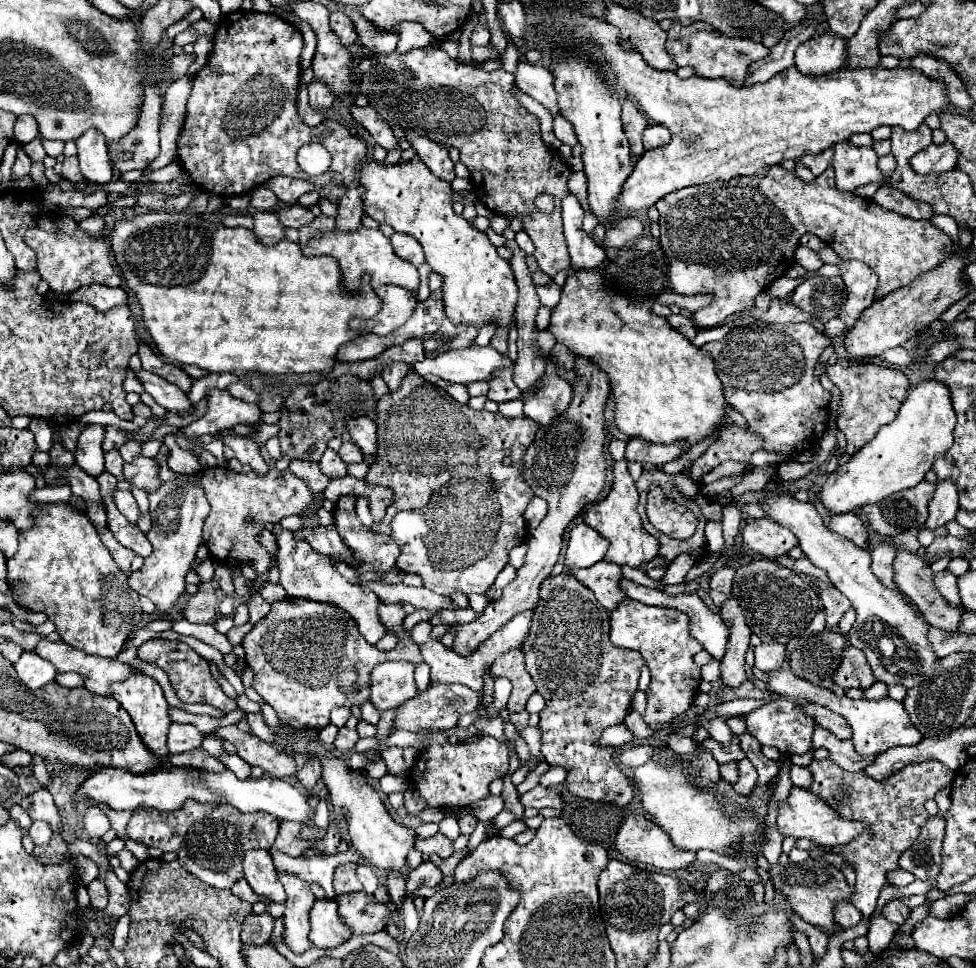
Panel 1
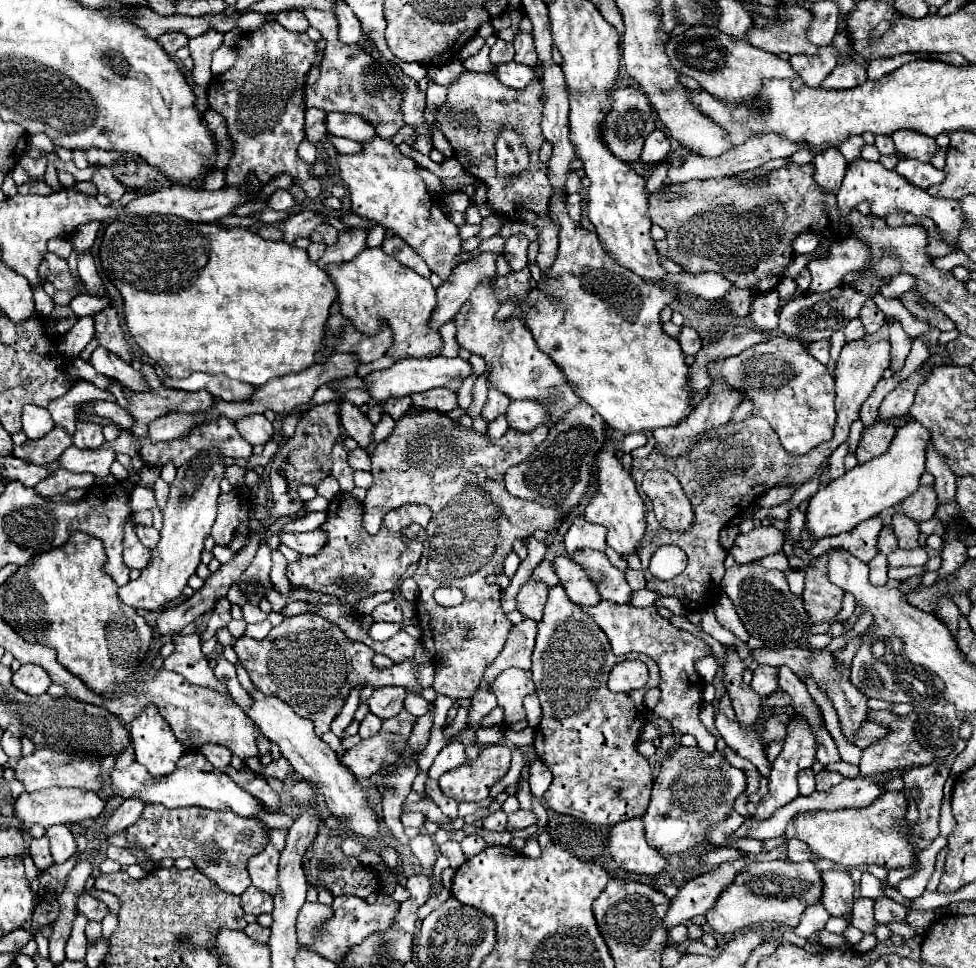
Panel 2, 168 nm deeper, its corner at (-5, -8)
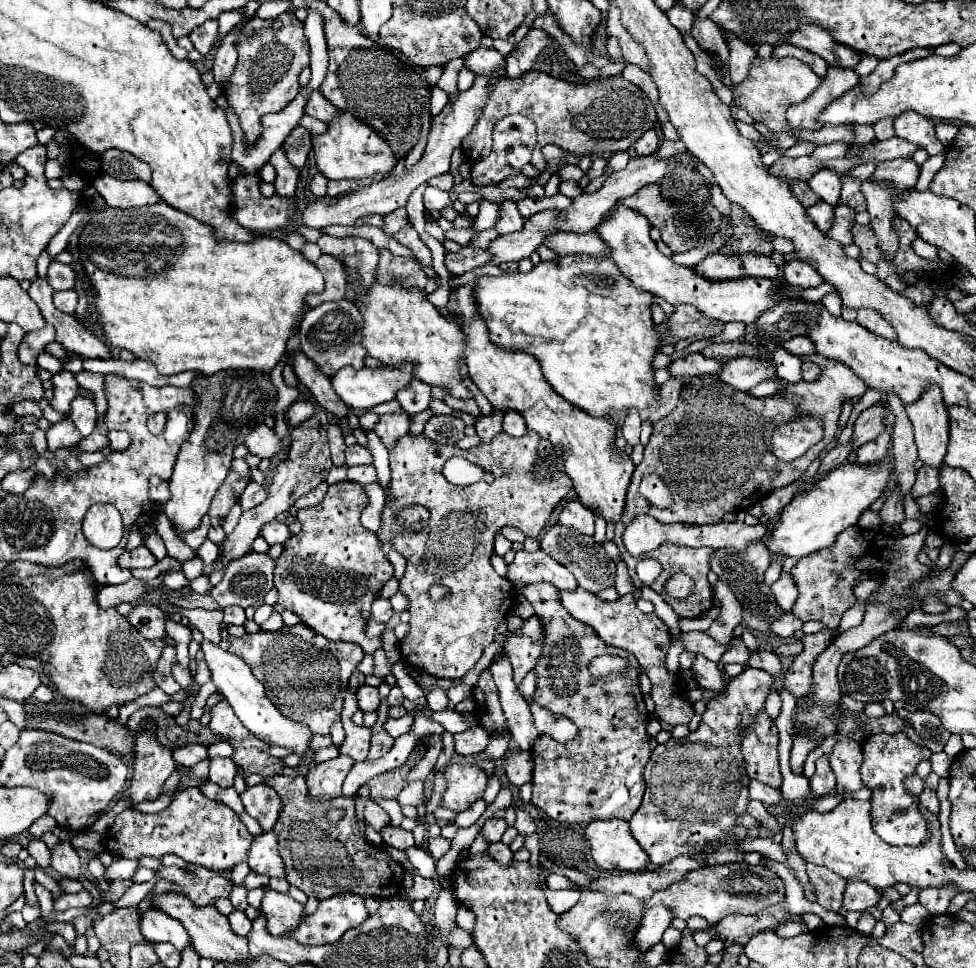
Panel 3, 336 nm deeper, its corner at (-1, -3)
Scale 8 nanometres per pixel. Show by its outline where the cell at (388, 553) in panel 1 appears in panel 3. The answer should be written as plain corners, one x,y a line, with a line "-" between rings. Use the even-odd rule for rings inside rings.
341,481
329,485
329,491
319,505
299,509
297,519
303,525
303,531
287,539
283,553
275,561
275,589
279,591
279,605
299,615
303,623
311,627
315,633
321,633
323,637
333,641
357,643
365,653
373,653
375,649
381,647
381,637
369,639
365,635
365,625
371,615
371,603
377,599
385,581
393,577
393,565
381,551
379,537
359,523
361,511
365,507
367,507
367,493
363,485
353,481

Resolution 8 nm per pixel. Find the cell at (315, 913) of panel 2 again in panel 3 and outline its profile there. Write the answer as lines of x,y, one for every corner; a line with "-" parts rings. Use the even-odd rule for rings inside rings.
267,885
263,891
265,895
261,901
261,915
267,919
267,931
271,931
271,935
285,935
299,923
303,905
297,903
291,895
279,893

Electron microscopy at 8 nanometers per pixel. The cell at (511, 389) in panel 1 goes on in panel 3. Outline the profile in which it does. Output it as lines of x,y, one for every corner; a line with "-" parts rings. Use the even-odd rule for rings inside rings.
495,409
493,415
481,417
481,419
475,423
475,433
477,433
479,439
481,439
481,445
489,443
489,441
501,431
501,419
503,419
503,413

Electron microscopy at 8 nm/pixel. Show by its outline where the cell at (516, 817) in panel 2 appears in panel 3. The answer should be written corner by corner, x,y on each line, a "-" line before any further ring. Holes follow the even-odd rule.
493,817
493,819
485,821
485,825
481,829
481,835
487,843
497,843
497,841
501,841
501,835
503,835
505,829
507,829
507,823
503,819

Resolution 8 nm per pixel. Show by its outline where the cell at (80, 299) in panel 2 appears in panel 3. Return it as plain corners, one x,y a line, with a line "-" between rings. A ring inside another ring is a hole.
71,289
71,291
55,291
53,295
53,305
63,311
63,313
69,313
73,315
75,313
75,307
77,307
77,293

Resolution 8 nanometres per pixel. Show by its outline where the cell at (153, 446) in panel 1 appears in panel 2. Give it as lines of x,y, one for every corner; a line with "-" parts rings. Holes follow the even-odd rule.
249,414
235,422
237,432
249,442
249,444
267,444
273,436
273,424
263,414

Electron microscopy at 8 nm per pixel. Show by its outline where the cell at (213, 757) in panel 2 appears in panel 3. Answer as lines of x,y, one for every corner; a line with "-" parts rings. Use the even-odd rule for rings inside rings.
211,759
211,767
209,767
209,779
213,783
217,783
219,787
233,787
233,779
237,775
237,767
231,759

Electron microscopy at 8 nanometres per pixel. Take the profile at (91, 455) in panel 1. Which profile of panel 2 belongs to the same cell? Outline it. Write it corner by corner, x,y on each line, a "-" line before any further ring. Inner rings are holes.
77,422
77,432
73,436
73,444
77,448
99,448
105,442
103,428
89,422

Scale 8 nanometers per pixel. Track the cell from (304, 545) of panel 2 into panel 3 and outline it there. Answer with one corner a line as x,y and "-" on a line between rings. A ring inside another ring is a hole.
271,521
271,523
267,523
267,525
259,531
259,535
261,535
269,545
275,545
275,543
285,543
285,541
289,539
289,529
287,529
287,525
283,525
283,523
279,523
279,521

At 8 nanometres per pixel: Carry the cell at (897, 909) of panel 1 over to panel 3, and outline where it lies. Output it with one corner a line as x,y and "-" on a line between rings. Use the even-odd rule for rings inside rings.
849,881
843,893
843,909
845,911
865,911
879,901
879,893
875,887
863,881

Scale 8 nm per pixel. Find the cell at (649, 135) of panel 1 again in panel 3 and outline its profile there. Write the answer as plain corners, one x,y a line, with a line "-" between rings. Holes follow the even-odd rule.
649,129
647,133
643,133
635,143
633,143
633,151
635,155
653,155
659,149
659,137
655,129

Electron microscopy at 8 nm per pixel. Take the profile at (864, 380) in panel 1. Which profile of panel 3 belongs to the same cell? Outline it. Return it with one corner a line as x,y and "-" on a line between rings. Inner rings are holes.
883,431
875,441
865,443
863,447
857,449
857,463
861,463
861,465
879,463
883,457
887,457
889,443
891,443
891,435
887,431

